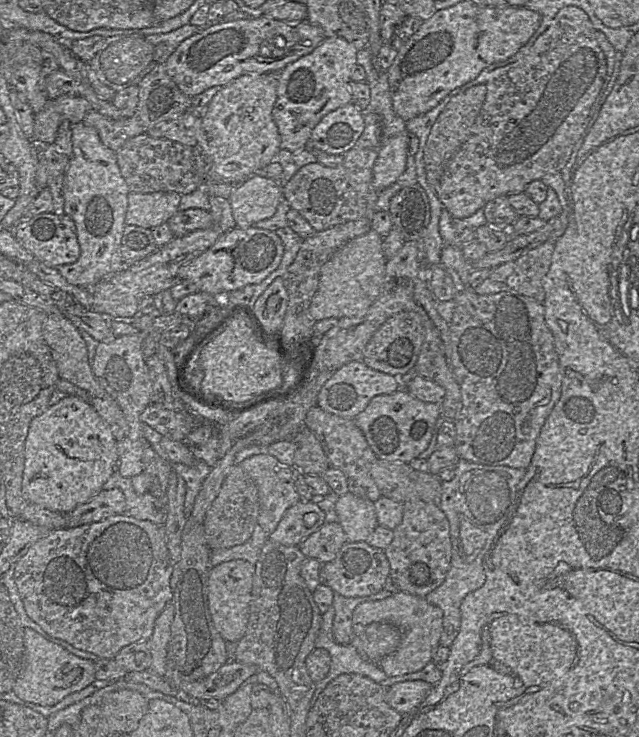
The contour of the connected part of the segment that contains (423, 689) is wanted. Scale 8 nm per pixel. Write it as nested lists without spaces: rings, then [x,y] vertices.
[[[422,680],[396,683],[386,689],[385,701],[398,713],[405,715],[429,695],[433,685]]]

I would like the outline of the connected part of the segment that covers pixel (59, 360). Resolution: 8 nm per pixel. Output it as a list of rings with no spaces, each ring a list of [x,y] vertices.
[[[61,312],[47,314],[43,323],[42,334],[56,362],[60,379],[85,390],[91,397],[106,398],[109,395],[94,375],[88,356],[86,343],[79,329]]]

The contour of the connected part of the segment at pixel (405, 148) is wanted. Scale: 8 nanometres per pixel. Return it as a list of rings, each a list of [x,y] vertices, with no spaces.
[[[407,131],[382,139],[378,150],[378,156],[373,166],[372,177],[372,186],[377,193],[377,198],[382,190],[395,183],[405,171],[409,155],[409,141],[410,136]]]

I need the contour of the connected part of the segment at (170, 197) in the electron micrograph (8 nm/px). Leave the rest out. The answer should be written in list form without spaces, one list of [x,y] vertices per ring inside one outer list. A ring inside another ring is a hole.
[[[174,191],[129,192],[125,224],[153,229],[179,210],[180,199],[181,194]]]

